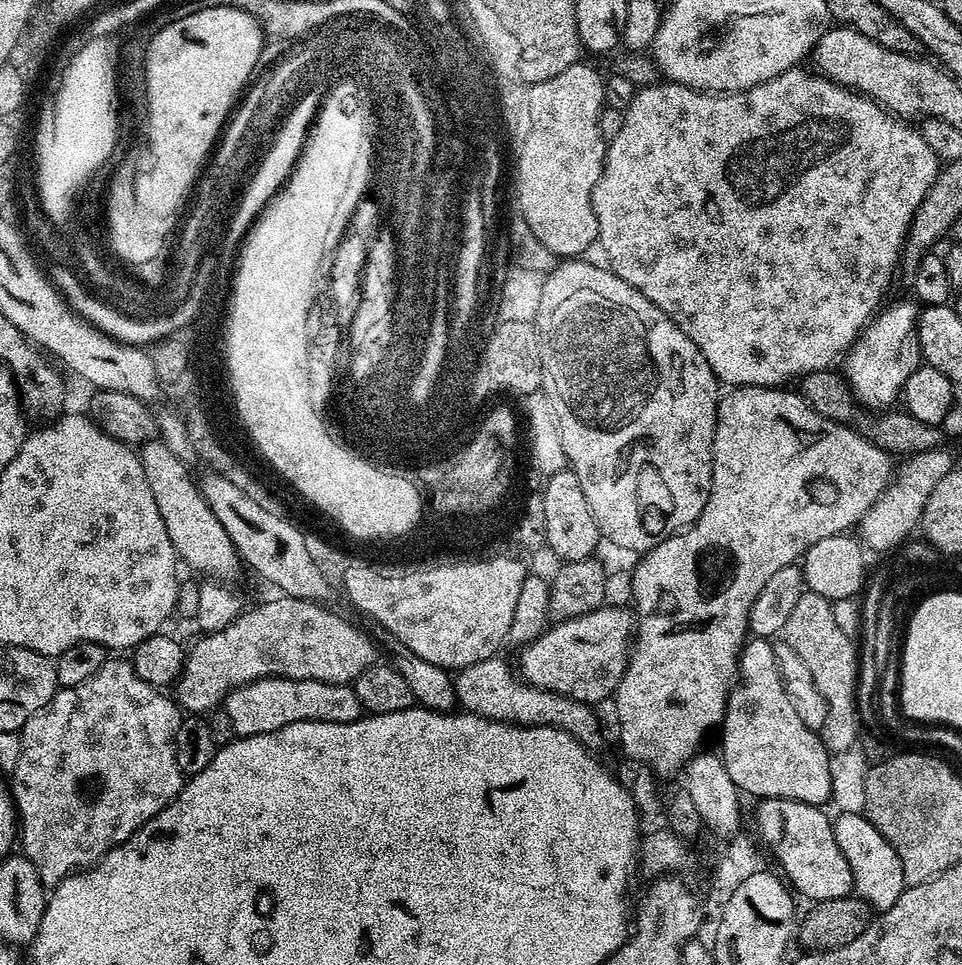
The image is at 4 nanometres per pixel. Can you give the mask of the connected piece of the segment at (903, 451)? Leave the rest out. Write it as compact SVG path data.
M825 370L806 374L798 381L798 391L801 398L818 414L830 418L836 424L848 425L853 432L866 438L893 458L907 458L913 453L945 447L946 440L944 440L943 432L945 429L943 427L918 422L918 418L914 418L909 412L903 410L897 410L897 412L892 412L896 410L884 410L879 415L865 410L856 403L839 371Z

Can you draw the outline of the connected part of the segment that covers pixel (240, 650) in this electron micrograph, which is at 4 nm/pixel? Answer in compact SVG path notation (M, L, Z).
M273 595L273 600L257 608L241 611L234 623L217 632L201 635L193 648L187 649L184 668L174 685L174 699L188 714L204 714L215 709L233 688L241 688L267 676L281 676L287 680L317 680L323 684L351 685L370 665L377 663L378 644L356 624L344 616L331 612L328 606L314 600Z

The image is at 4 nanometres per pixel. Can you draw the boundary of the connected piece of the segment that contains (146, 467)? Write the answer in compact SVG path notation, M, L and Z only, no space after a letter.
M153 438L139 449L140 465L146 474L146 482L150 482L150 494L154 494L154 503L158 506L158 514L162 514L162 522L166 522L166 534L170 534L170 542L174 546L177 557L184 560L204 578L216 582L232 582L242 569L242 561L234 542L230 542L230 534L218 518L214 518L214 510L200 493L200 485L190 473L189 465L174 458L172 451L160 439Z

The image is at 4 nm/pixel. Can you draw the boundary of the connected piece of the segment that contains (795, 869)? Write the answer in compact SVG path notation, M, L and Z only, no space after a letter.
M777 796L761 799L757 804L760 804L756 808L759 843L766 849L768 856L772 855L780 863L779 871L783 879L797 893L800 891L810 900L808 902L853 895L850 862L846 862L846 854L842 854L842 850L838 850L838 842L834 842L832 820L824 813L823 807L797 800L783 800Z

